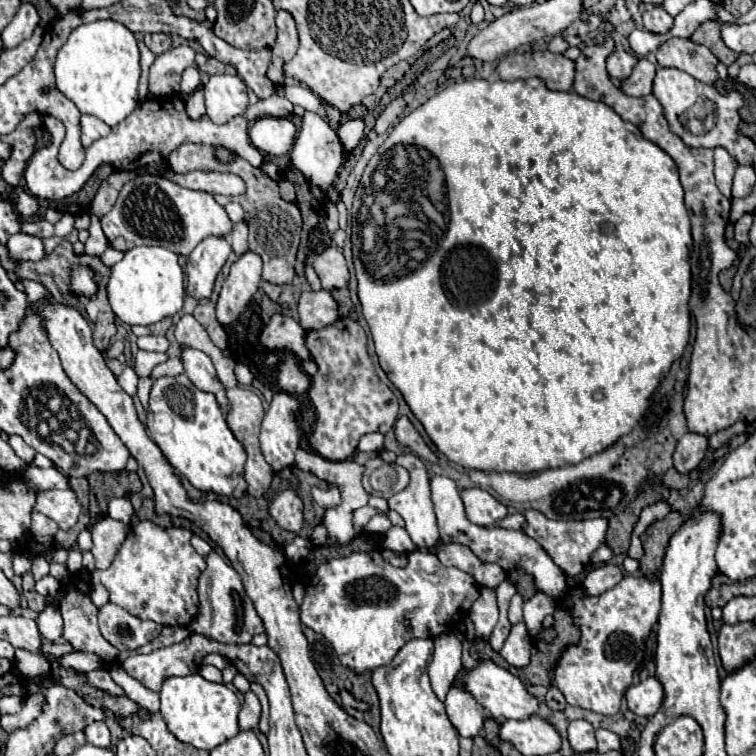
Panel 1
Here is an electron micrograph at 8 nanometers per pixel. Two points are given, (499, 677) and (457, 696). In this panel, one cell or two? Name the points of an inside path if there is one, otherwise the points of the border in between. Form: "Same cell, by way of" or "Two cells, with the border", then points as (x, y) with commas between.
Two cells, with the border (468, 670), (464, 677), (465, 686), (473, 694), (475, 700), (485, 708), (489, 716)

